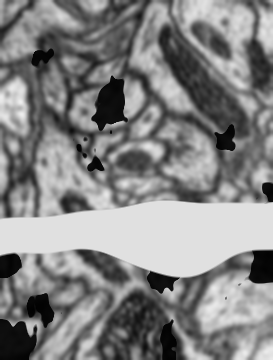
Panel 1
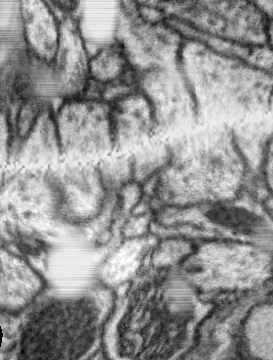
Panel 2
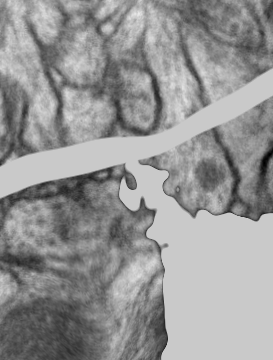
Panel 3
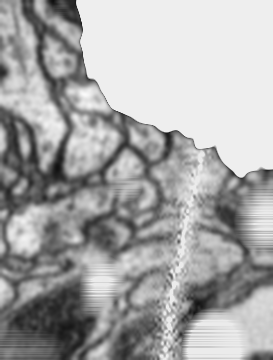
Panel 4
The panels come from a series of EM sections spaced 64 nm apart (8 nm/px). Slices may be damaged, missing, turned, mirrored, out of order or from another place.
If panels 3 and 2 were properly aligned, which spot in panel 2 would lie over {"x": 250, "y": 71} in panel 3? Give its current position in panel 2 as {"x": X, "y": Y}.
{"x": 244, "y": 82}

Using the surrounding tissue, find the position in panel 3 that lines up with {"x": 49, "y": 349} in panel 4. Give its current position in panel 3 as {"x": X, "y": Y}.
{"x": 49, "y": 355}

